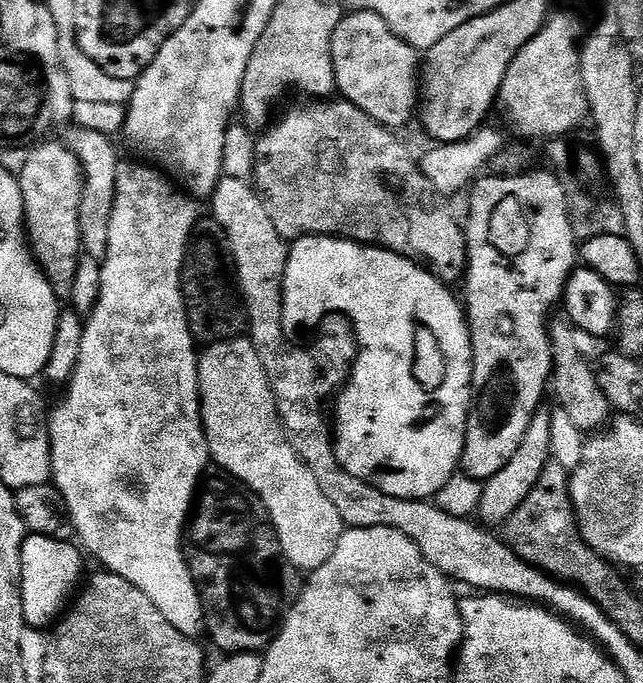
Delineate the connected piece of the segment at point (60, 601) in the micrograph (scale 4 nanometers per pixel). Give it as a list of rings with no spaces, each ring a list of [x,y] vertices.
[[[33,535],[25,539],[22,546],[22,610],[27,627],[48,630],[61,619],[81,583],[80,571],[84,568],[85,557],[82,552],[80,557],[79,551],[75,543],[66,540]]]

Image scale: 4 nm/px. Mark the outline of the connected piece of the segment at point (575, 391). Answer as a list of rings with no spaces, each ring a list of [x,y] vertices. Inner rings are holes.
[[[553,319],[549,323],[548,337],[552,343],[552,375],[550,377],[551,391],[556,391],[555,403],[570,414],[570,419],[578,430],[585,434],[596,434],[609,423],[614,409],[608,403],[606,394],[596,377],[596,368],[578,351],[578,345],[574,342],[574,334],[577,329],[573,328],[565,319]]]

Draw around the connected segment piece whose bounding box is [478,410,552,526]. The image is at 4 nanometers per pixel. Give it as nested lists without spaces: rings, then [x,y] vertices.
[[[551,411],[537,412],[526,430],[526,438],[522,438],[522,446],[518,446],[518,450],[514,450],[514,458],[510,458],[510,462],[506,462],[506,466],[502,466],[502,470],[498,470],[498,474],[483,481],[478,511],[478,520],[481,525],[503,526],[507,524],[508,519],[514,514],[514,510],[518,510],[518,506],[522,506],[522,502],[526,502],[526,494],[530,494],[530,490],[534,490],[538,478],[542,478],[542,470],[552,458],[550,454],[551,421]]]

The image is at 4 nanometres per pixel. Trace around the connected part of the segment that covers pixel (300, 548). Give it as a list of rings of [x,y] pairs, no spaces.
[[[248,338],[227,340],[205,347],[199,362],[200,417],[204,423],[211,459],[215,463],[217,460],[231,479],[242,481],[256,492],[256,497],[264,503],[270,514],[278,542],[282,542],[282,550],[288,561],[301,573],[315,572],[327,562],[330,554],[334,554],[334,546],[338,546],[338,538],[346,525],[338,510],[334,510],[334,502],[322,494],[322,486],[318,486],[318,478],[314,478],[310,466],[306,466],[306,462],[302,462],[300,455],[292,449],[284,425],[280,422],[280,413],[276,411],[276,399],[262,366],[262,358],[258,358],[258,350]]]

